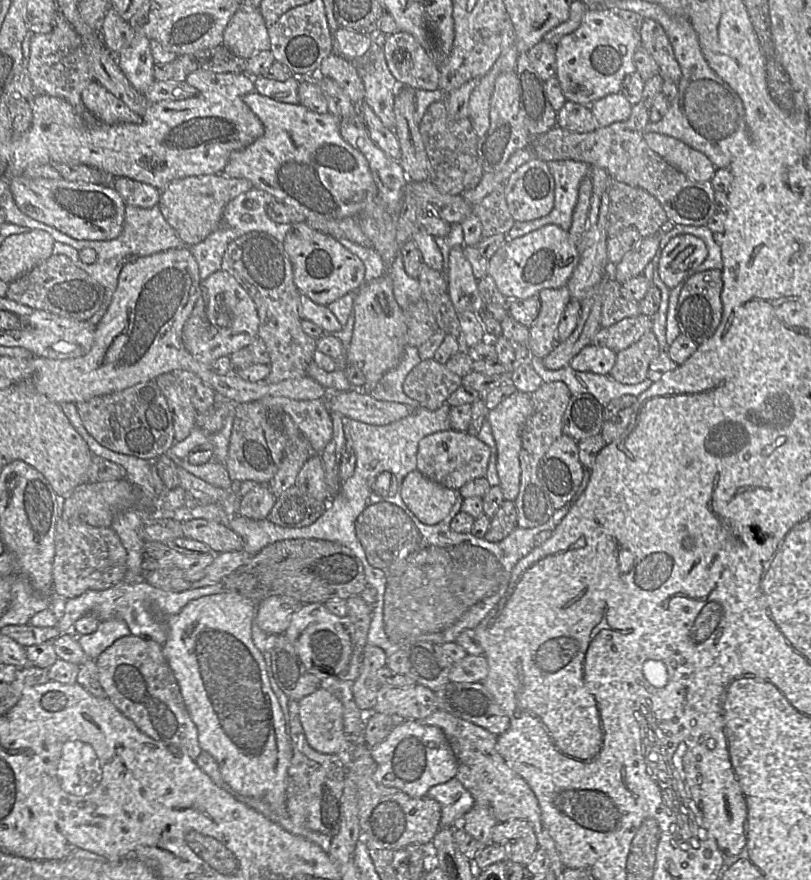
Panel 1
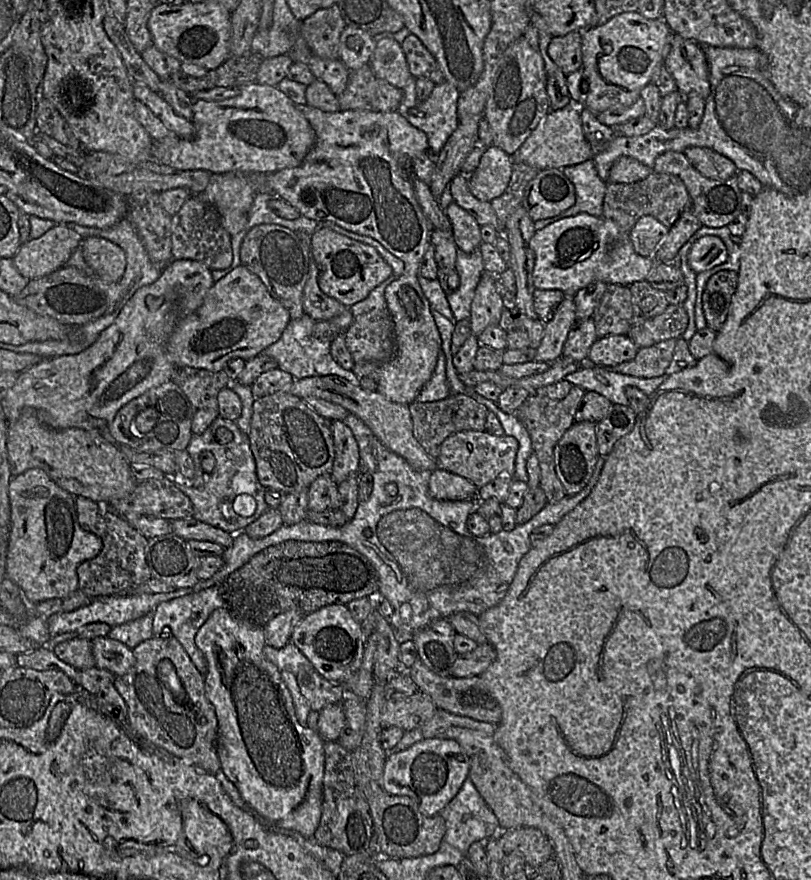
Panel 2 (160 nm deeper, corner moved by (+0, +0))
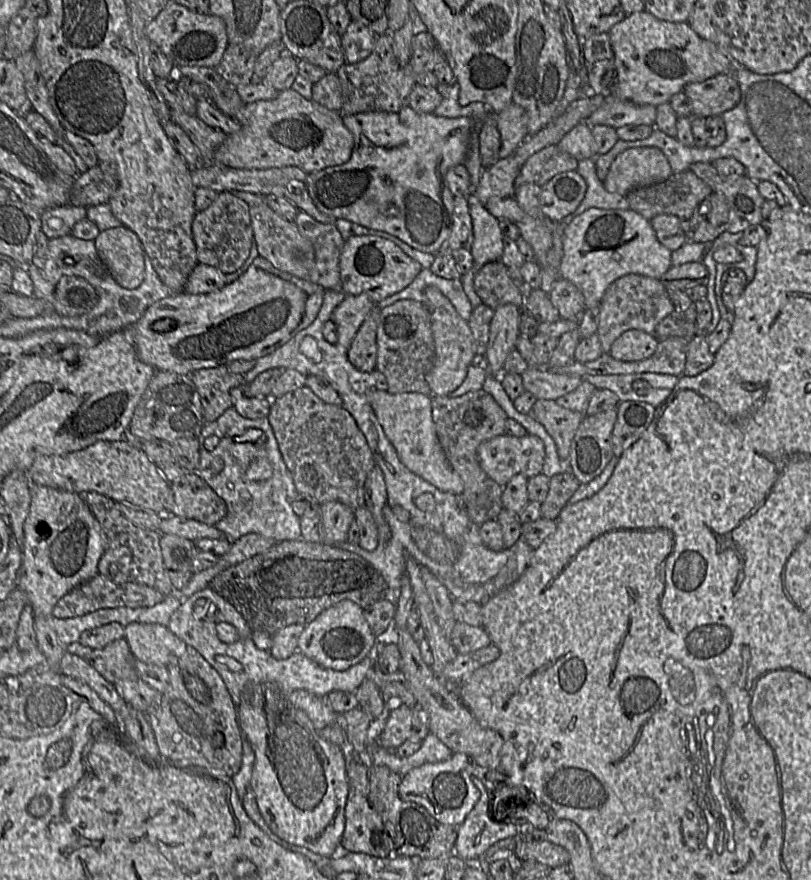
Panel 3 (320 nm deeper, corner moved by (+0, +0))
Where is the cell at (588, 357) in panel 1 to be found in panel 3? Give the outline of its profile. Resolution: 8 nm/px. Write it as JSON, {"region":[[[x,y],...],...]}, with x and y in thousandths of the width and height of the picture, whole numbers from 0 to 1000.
{"region":[[[774,375],[755,390],[750,402],[769,411],[792,410],[806,402],[813,389],[808,380]]]}

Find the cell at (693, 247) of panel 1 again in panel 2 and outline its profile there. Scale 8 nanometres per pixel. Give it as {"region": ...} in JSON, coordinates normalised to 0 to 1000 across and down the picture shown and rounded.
{"region":[[[883,268],[862,270],[851,282],[848,300],[857,310],[893,299],[898,293],[893,275]]]}

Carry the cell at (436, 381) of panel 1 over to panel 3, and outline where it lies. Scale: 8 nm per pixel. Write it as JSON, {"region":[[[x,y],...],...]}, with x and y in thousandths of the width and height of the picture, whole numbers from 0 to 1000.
{"region":[[[652,417],[642,425],[645,439],[663,453],[686,455],[708,444],[718,430],[693,426],[672,418]]]}

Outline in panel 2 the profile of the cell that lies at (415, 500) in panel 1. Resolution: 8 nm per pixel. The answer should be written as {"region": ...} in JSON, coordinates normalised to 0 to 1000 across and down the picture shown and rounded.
{"region":[[[541,532],[529,542],[529,563],[539,568],[572,569],[587,566],[589,555],[575,543]]]}

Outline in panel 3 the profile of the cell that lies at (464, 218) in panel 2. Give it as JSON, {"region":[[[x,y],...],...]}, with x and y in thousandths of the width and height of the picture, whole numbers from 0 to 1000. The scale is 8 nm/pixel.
{"region":[[[584,220],[576,225],[582,249],[583,276],[580,286],[588,303],[615,297],[620,288],[617,252],[600,240]]]}

